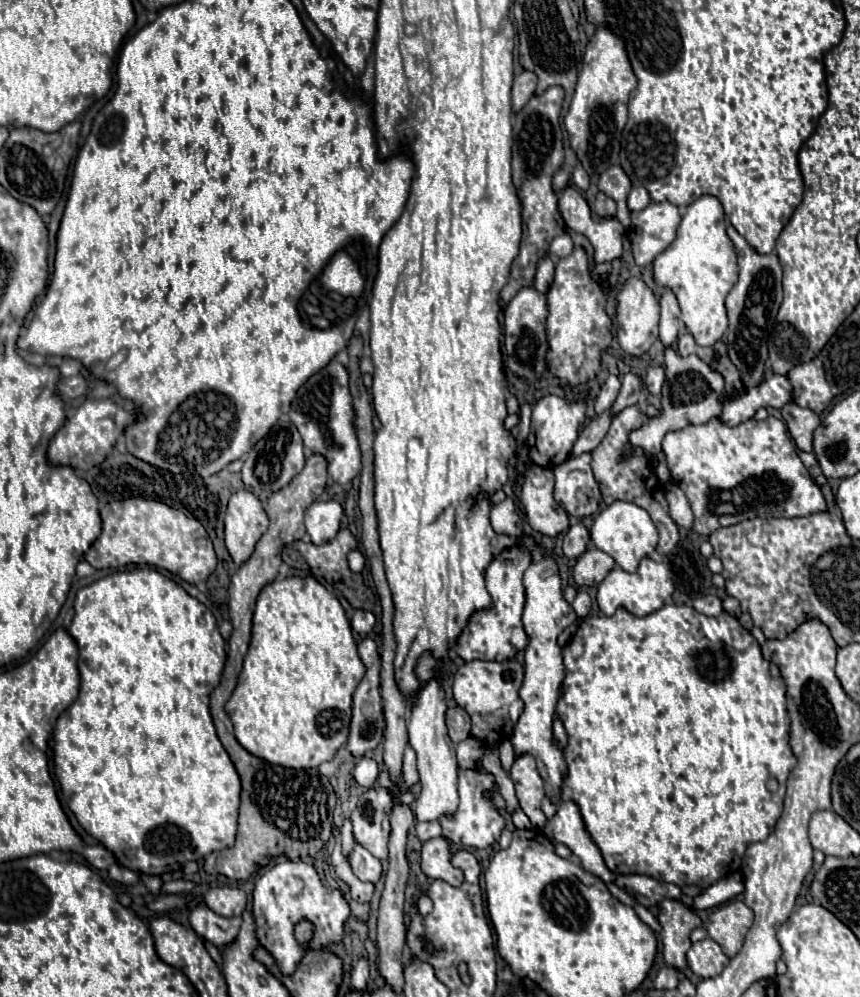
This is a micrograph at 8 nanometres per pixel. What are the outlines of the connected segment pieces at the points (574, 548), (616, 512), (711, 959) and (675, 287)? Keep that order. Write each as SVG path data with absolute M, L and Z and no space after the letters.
M577 523L571 525L563 537L563 553L567 557L579 557L589 545L589 531L585 529L585 525Z
M613 501L605 509L601 509L591 527L591 541L597 549L605 551L615 559L615 563L625 569L627 573L635 573L639 561L649 557L657 547L657 529L649 517L649 513L629 501Z
M707 937L691 945L691 949L687 951L687 963L697 977L709 979L709 977L717 977L725 969L729 957L713 939Z
M701 195L687 207L675 241L653 259L653 277L659 287L675 293L683 321L697 345L713 345L725 335L725 297L738 280L738 265L731 239L725 233L725 213L717 197Z

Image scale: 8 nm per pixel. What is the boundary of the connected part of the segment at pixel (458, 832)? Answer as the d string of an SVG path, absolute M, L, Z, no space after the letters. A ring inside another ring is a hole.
M459 769L459 807L453 815L441 815L439 823L443 827L443 837L451 839L463 847L485 849L499 841L501 831L505 829L503 815L495 809L493 797L487 797L485 791L493 791L495 777L483 769Z

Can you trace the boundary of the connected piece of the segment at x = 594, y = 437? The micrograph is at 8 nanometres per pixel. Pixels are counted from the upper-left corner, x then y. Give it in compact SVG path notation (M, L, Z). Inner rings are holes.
M603 413L603 415L597 415L581 433L579 433L579 439L575 441L573 445L573 451L571 451L571 457L579 457L583 453L591 453L605 437L607 429L609 429L609 421L611 421L611 413Z

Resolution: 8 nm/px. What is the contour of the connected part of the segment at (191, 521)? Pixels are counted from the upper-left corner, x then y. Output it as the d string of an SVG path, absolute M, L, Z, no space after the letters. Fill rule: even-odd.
M131 497L117 503L107 503L101 509L101 519L103 531L85 553L87 563L91 563L95 569L157 565L179 575L191 585L207 581L207 577L215 571L217 557L205 527L195 517L187 517L179 509L173 509L162 501Z

